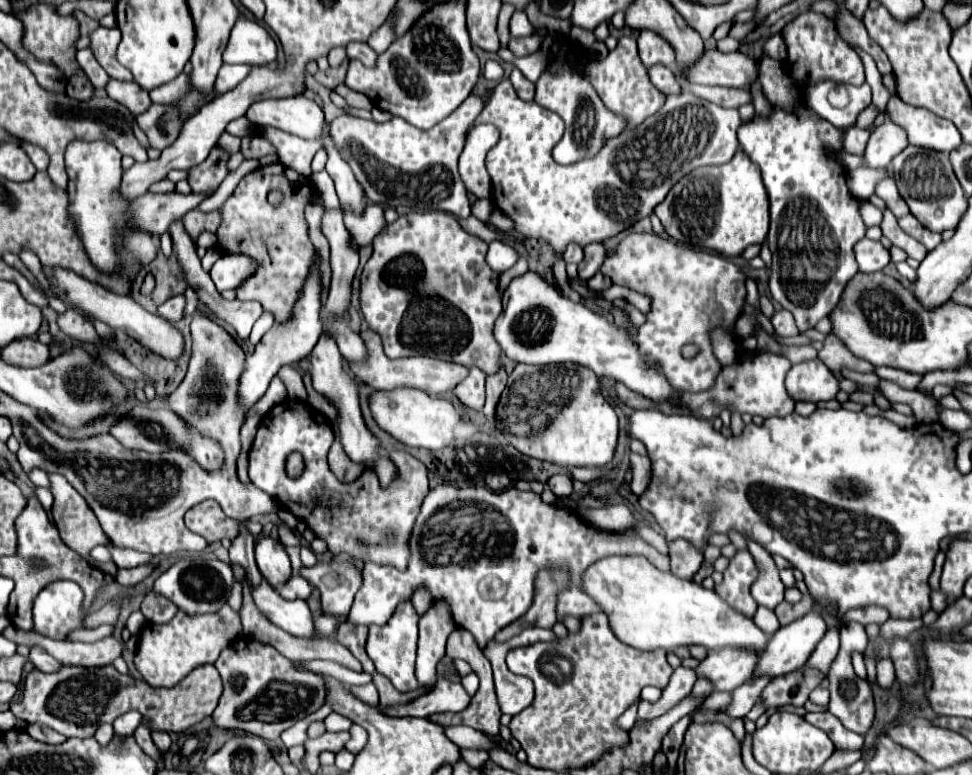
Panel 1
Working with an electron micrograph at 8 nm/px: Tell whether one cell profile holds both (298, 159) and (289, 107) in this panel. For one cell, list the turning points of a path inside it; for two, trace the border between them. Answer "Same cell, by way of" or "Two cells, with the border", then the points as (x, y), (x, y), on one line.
Two cells, with the border (259, 128), (277, 128), (288, 134), (295, 134), (305, 139), (319, 138), (323, 135), (324, 130)

